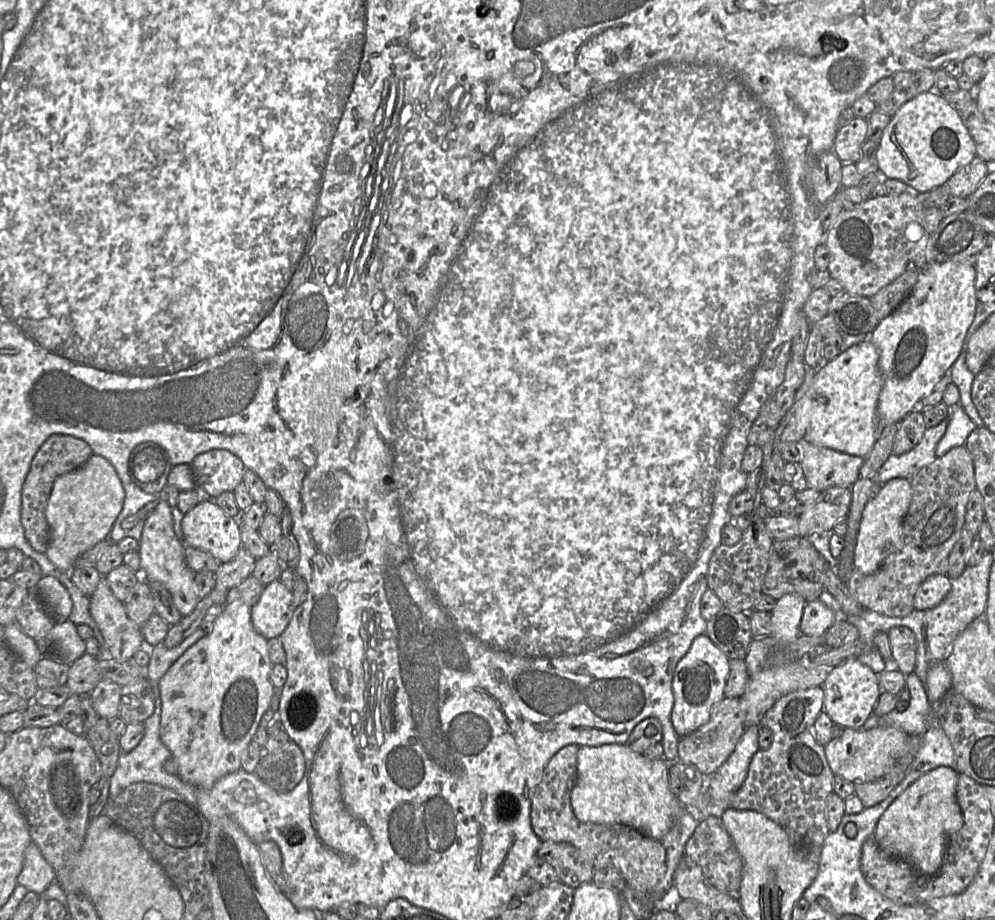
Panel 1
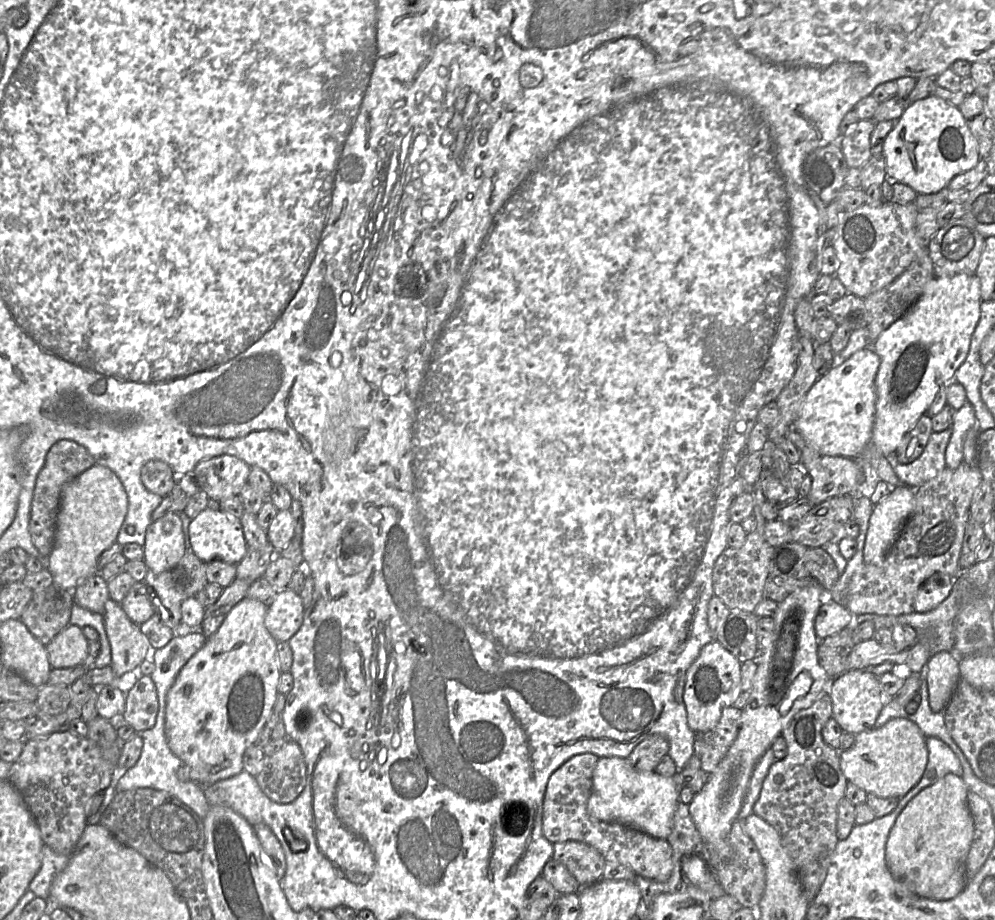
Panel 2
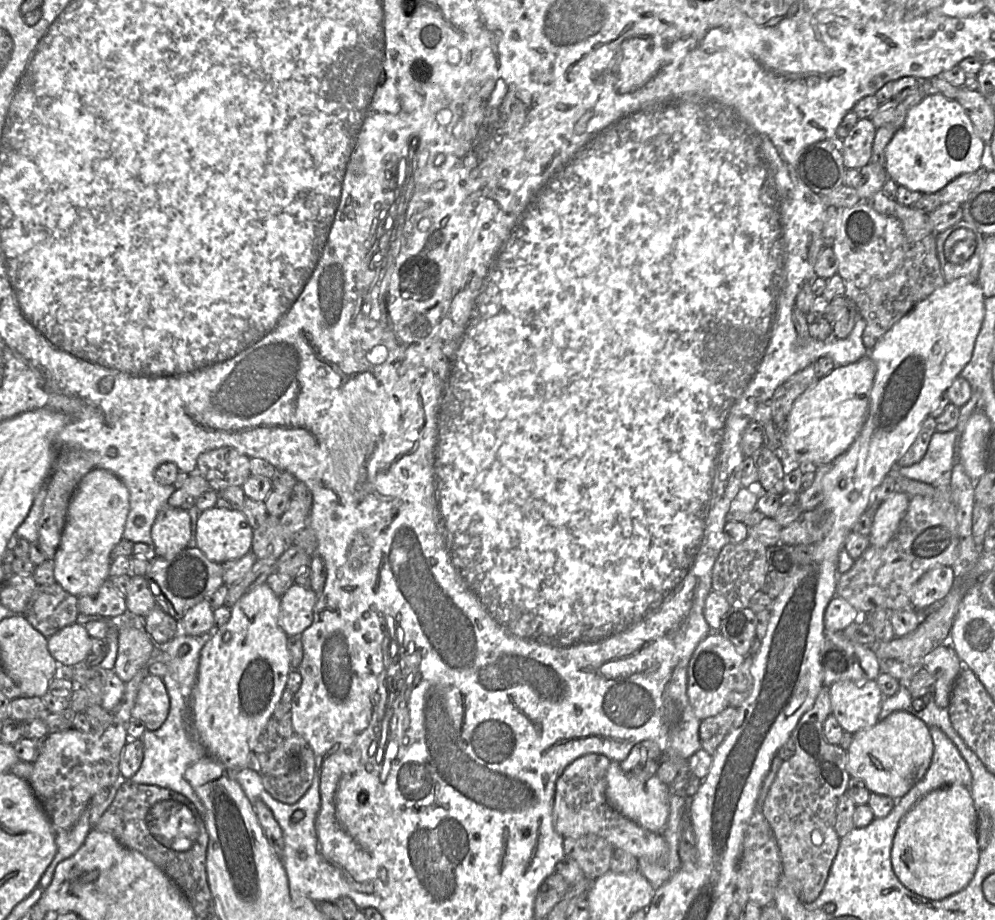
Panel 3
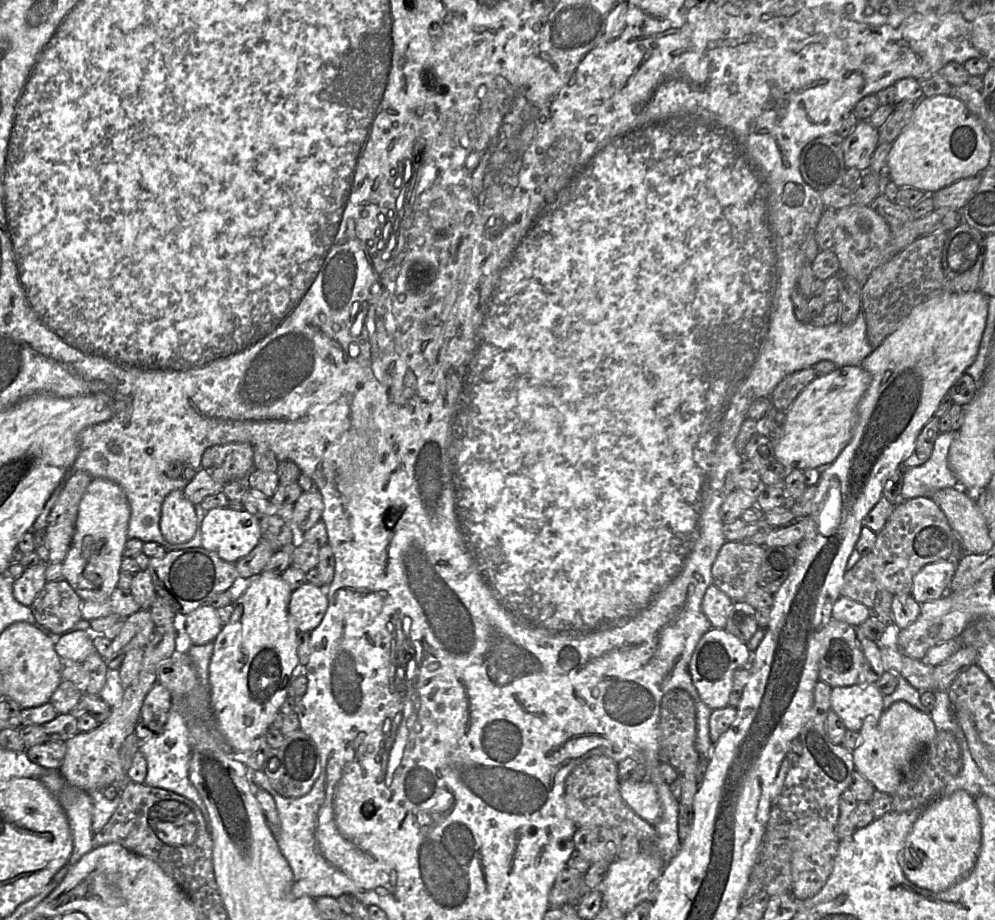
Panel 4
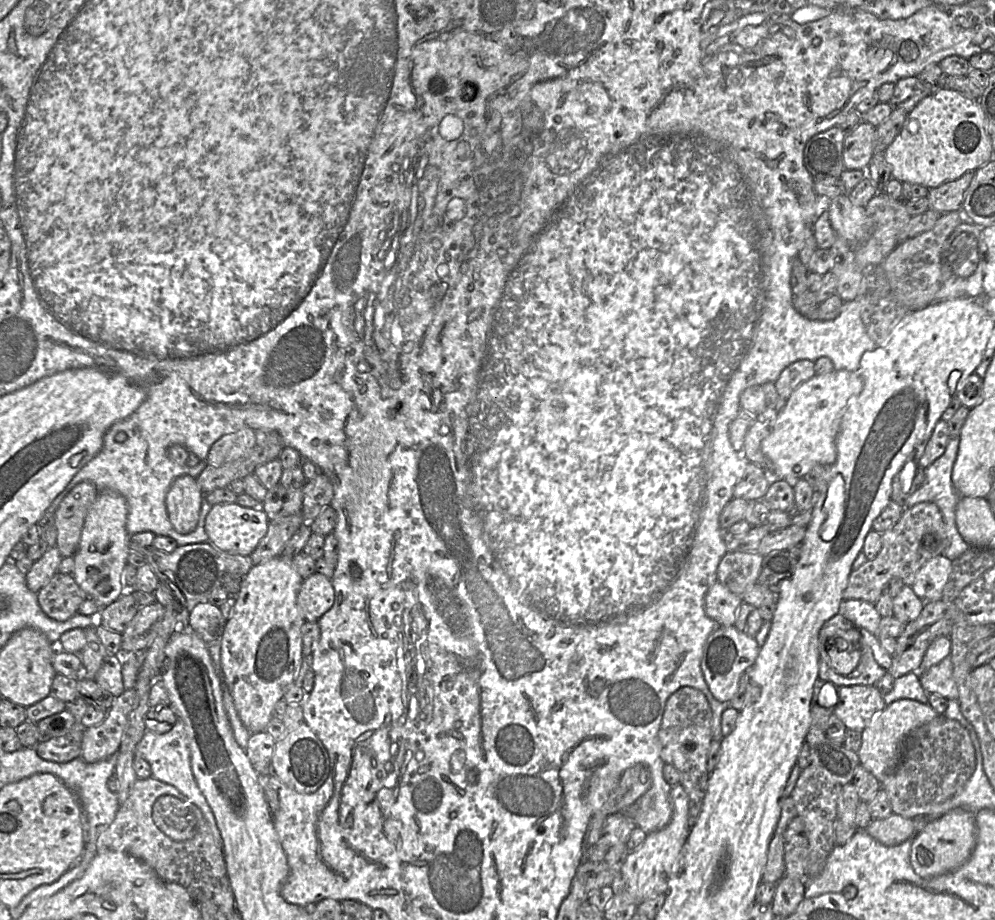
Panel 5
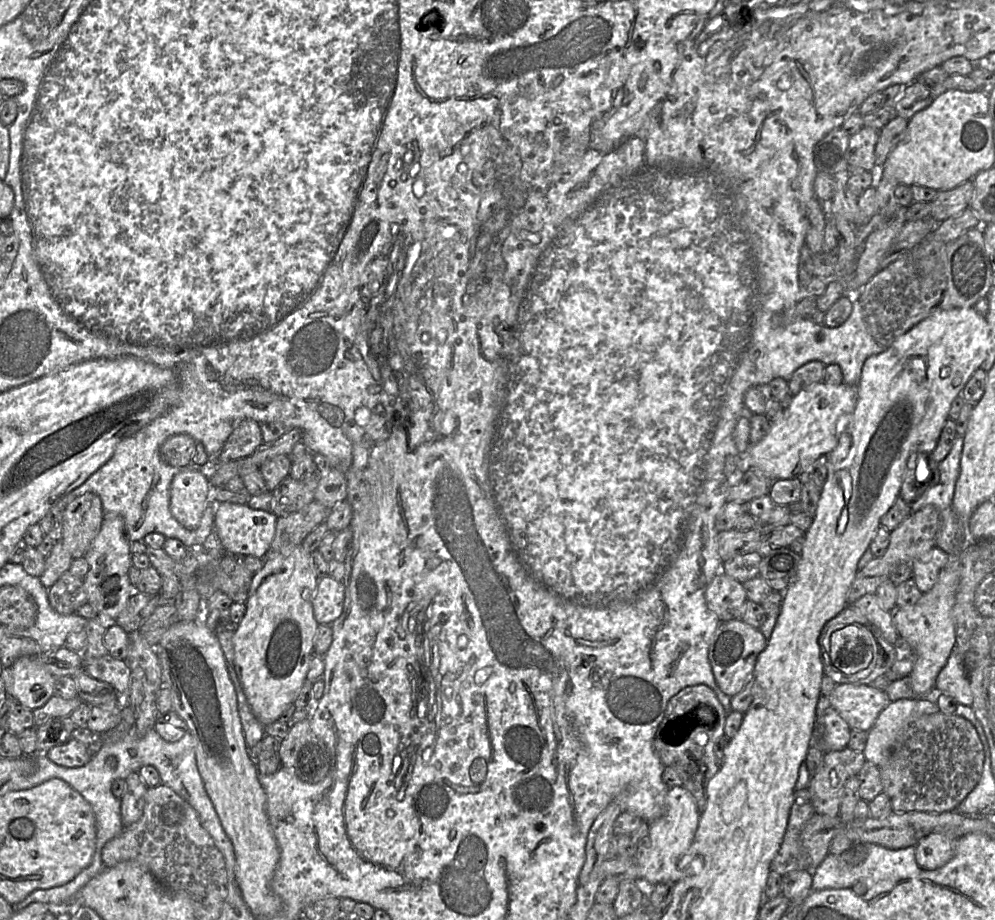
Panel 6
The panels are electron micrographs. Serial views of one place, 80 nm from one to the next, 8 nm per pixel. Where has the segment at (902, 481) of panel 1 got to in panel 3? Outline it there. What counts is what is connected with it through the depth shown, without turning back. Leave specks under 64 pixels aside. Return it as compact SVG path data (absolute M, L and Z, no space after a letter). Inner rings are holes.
M895 491L886 500L876 506L869 543L875 547L884 547L898 529L905 515L910 496L901 491Z

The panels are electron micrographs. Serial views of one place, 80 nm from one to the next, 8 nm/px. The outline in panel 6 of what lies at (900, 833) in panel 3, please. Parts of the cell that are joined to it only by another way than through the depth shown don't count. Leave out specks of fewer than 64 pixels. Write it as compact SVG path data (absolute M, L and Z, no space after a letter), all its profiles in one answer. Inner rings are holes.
M941 832L928 834L916 845L917 864L924 870L941 868L954 856L957 839Z

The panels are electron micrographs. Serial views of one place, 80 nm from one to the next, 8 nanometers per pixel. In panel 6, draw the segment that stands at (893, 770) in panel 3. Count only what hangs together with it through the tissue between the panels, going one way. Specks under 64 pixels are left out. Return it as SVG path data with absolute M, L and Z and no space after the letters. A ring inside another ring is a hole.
M932 697L904 698L888 702L872 728L867 731L867 742L863 750L865 760L882 768L908 725L922 715L938 711Z

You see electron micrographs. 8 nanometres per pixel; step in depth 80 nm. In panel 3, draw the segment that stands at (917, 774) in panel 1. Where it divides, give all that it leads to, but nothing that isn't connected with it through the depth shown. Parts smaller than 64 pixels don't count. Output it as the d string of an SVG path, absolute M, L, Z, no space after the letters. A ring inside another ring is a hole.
M936 726L930 727L933 741L933 755L924 777L917 782L902 798L896 800L895 811L898 816L912 808L928 793L959 784L970 787L970 769L953 742Z

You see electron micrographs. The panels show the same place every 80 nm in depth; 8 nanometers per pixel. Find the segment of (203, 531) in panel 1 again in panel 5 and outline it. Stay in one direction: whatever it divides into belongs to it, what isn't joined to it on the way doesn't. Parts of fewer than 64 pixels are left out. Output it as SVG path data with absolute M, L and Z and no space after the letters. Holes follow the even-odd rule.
M236 503L212 506L205 520L208 541L217 549L233 554L250 556L268 532L270 521L262 508L246 508Z

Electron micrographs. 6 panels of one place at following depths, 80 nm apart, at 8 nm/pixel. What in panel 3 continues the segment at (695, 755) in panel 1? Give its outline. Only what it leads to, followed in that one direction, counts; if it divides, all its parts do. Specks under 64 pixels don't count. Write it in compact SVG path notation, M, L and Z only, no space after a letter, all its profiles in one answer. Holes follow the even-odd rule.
M728 706L716 716L709 717L701 722L699 737L702 749L713 756L730 732L738 710Z

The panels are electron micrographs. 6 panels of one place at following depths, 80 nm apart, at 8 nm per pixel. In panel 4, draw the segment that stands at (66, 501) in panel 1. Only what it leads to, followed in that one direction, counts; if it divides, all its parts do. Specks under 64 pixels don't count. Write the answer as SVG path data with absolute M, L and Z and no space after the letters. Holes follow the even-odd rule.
M105 478L91 480L79 504L71 546L62 561L64 579L83 601L104 602L118 587L130 514L129 500L117 483Z

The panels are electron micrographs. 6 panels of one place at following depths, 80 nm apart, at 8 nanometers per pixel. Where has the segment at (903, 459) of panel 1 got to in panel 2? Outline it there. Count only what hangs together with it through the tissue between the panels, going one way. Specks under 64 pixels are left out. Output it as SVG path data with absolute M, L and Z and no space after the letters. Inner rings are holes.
M951 428L933 431L922 454L911 463L901 464L896 459L891 460L893 470L902 484L912 489L918 488L947 467L945 452L951 433Z

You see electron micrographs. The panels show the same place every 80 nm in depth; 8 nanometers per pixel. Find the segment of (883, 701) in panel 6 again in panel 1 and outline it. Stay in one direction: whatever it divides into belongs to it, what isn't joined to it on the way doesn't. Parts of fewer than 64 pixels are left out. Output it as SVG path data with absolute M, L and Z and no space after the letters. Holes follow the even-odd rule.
M857 658L849 659L835 667L822 685L824 690L823 712L829 715L834 725L860 729L872 715L882 692L879 676Z

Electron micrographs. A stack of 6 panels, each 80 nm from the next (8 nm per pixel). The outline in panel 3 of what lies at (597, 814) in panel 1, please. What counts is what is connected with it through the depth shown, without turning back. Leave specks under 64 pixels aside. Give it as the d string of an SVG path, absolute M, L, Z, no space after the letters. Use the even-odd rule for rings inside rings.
M610 762L606 774L607 801L615 810L641 827L662 835L670 812L669 795L670 786L663 783L656 775L641 780L625 774L618 762Z

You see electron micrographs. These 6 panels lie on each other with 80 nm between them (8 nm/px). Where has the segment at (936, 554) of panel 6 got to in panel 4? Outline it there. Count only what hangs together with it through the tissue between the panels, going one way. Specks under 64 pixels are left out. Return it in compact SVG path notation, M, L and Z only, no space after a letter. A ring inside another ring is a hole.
M942 559L923 566L913 577L911 596L920 604L940 598L949 589L956 563Z

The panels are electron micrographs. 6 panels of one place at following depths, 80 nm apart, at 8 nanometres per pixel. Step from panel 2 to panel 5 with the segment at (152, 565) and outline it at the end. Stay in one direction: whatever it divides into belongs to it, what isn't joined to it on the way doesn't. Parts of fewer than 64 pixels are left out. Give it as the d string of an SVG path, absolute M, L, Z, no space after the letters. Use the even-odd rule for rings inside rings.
M183 475L175 479L166 495L166 508L173 528L180 534L189 534L197 528L204 493L196 478Z

